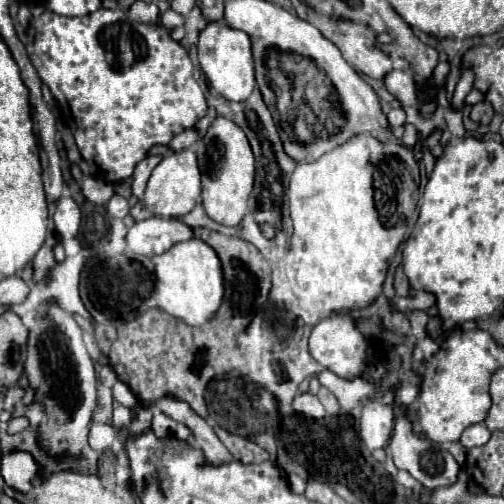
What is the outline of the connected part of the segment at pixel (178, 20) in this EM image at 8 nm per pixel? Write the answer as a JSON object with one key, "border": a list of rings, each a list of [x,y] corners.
{"border":[[[167,10],[167,12],[163,12],[161,14],[161,24],[167,28],[167,30],[173,30],[173,28],[179,28],[179,26],[183,26],[183,16],[181,14],[177,14],[175,10]]]}

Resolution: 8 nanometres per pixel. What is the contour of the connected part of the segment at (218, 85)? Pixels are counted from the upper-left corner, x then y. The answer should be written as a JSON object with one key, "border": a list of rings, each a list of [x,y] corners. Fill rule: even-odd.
{"border":[[[209,24],[199,34],[197,48],[199,48],[199,54],[197,54],[199,67],[213,90],[231,102],[245,102],[255,88],[255,72],[253,72],[249,36],[239,30],[229,28],[225,24]]]}

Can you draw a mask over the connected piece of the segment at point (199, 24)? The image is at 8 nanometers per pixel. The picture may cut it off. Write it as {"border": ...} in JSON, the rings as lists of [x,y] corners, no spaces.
{"border":[[[195,8],[195,10],[187,16],[187,30],[189,30],[193,36],[197,36],[205,26],[207,26],[207,22],[203,20],[201,10],[199,10],[199,8]]]}

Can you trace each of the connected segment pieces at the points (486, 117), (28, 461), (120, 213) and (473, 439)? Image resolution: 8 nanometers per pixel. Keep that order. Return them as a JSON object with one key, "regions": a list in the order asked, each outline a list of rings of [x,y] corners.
{"regions":[[[[487,100],[471,106],[471,120],[477,122],[477,124],[489,124],[493,118],[493,108]]],[[[11,452],[9,456],[1,458],[1,474],[5,482],[17,492],[37,494],[33,486],[33,478],[37,476],[37,472],[39,466],[27,452]]],[[[115,194],[109,202],[107,202],[107,212],[113,216],[113,218],[125,218],[127,214],[129,214],[129,204],[127,204],[127,200],[123,198],[123,196],[119,196],[119,194]]],[[[473,424],[473,426],[469,426],[463,434],[461,434],[461,438],[459,438],[459,442],[465,446],[465,448],[475,448],[475,446],[483,446],[487,440],[489,440],[489,430],[483,426],[483,424]]]]}

